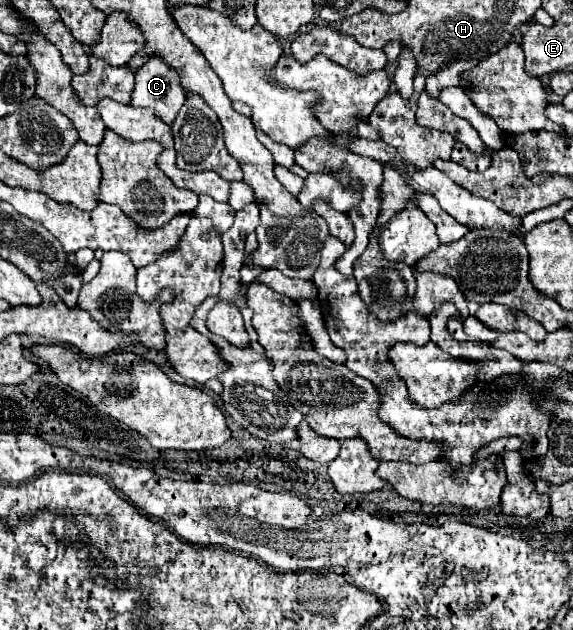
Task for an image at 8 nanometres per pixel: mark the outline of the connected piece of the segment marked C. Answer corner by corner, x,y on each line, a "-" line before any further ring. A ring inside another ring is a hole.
149,60
137,70
131,106
151,108
165,124
173,124
183,102
185,90
177,84
177,72
167,64
161,64
161,60

